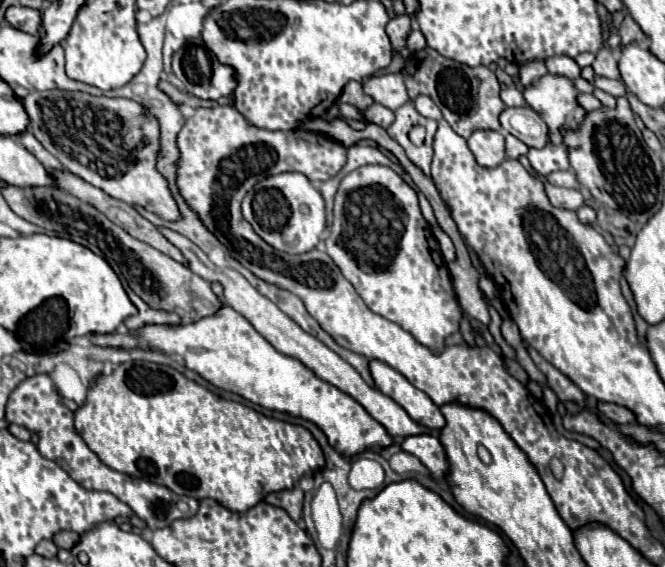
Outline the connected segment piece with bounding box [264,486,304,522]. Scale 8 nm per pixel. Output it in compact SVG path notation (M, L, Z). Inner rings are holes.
M298 486L290 488L290 490L282 490L282 492L272 492L272 494L268 494L264 500L266 500L268 504L276 506L276 508L284 508L284 510L292 516L292 520L296 520L296 522L302 518L304 492L302 492Z

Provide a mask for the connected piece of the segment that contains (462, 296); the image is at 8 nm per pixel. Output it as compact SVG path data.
M466 248L456 250L456 260L448 266L448 270L462 310L486 326L490 322L488 306L482 300L482 292L478 288L478 272L472 268Z

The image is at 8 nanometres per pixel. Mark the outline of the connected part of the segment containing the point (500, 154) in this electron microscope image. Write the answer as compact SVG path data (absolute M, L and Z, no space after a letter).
M476 130L468 138L468 148L482 168L496 168L506 160L504 136L492 130Z

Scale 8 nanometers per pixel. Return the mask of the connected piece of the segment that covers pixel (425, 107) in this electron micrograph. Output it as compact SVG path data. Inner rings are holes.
M418 96L418 98L414 100L414 106L416 106L416 110L418 110L422 116L426 116L426 118L432 118L432 120L440 120L440 118L442 118L440 108L434 104L434 100L432 100L430 96Z

